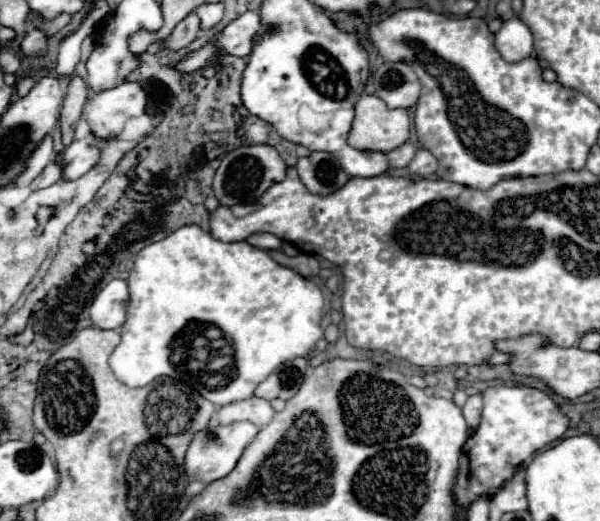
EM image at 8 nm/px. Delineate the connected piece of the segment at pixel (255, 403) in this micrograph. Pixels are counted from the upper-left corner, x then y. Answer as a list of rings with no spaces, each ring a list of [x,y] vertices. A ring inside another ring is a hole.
[[[252,394],[252,398],[248,400],[228,404],[218,412],[220,424],[248,420],[248,422],[254,422],[256,426],[266,426],[272,420],[272,416],[274,416],[274,408],[270,406],[270,402],[264,398],[256,398],[256,394]]]

